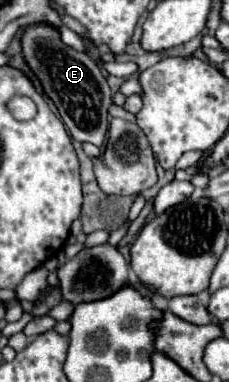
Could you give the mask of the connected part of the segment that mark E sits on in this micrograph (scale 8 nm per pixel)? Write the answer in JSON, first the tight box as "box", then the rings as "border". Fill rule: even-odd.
{"box":[20,22,112,148],"border":[[[46,22],[26,26],[20,38],[20,46],[26,64],[40,80],[44,94],[56,104],[70,136],[78,142],[90,142],[100,148],[106,138],[108,108],[112,104],[112,92],[102,68],[86,52],[68,48],[60,40],[60,30]]]}

